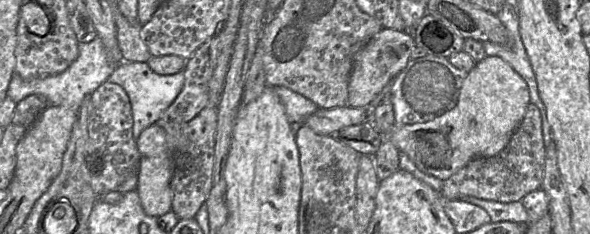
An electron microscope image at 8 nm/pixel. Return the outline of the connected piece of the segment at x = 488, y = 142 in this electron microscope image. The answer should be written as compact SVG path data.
M485 56L482 60L476 62L473 68L469 72L467 72L467 75L460 89L458 102L453 109L434 118L433 120L422 123L395 126L395 119L394 119L393 128L386 135L384 135L384 139L390 140L398 148L399 151L404 152L419 170L428 175L434 176L442 181L445 181L452 175L454 175L456 172L458 172L465 165L467 165L471 160L479 157L491 157L498 154L506 146L512 134L520 125L525 115L527 105L529 103L530 103L530 98L529 98L528 87L525 81L522 79L522 77L517 72L515 72L507 62L502 60L500 57Z

